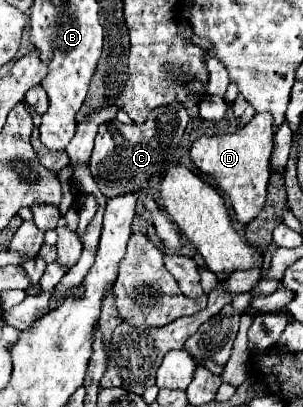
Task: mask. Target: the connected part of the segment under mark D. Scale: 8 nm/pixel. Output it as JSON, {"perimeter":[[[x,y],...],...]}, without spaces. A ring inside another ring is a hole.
{"perimeter":[[[255,113],[253,119],[231,135],[201,135],[191,145],[193,163],[207,175],[211,175],[223,193],[231,199],[235,217],[247,225],[265,207],[267,185],[271,177],[269,157],[273,153],[273,117],[271,113]]]}

